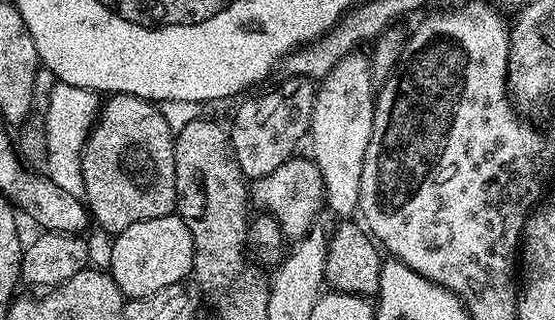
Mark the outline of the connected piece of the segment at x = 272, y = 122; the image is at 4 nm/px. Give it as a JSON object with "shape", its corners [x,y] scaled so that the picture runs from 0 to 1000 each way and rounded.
{"shape":[[[521,241],[479,297],[463,297],[427,334],[420,359],[416,431],[431,528],[443,563],[472,559],[481,541],[492,541],[517,500],[530,494],[535,444],[551,431],[560,353],[568,259],[560,247]]]}

